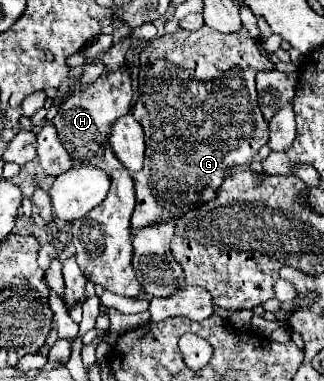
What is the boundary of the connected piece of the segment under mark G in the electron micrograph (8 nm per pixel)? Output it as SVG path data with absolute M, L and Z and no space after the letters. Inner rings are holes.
M201 26L195 32L177 30L167 38L153 38L147 42L141 50L139 100L131 112L145 130L145 162L133 176L137 194L137 206L131 216L133 236L139 228L163 220L179 220L197 206L213 200L231 168L253 162L259 148L269 142L269 122L263 120L255 88L255 76L267 70L273 70L273 64L261 54L259 44L245 26L231 34Z

